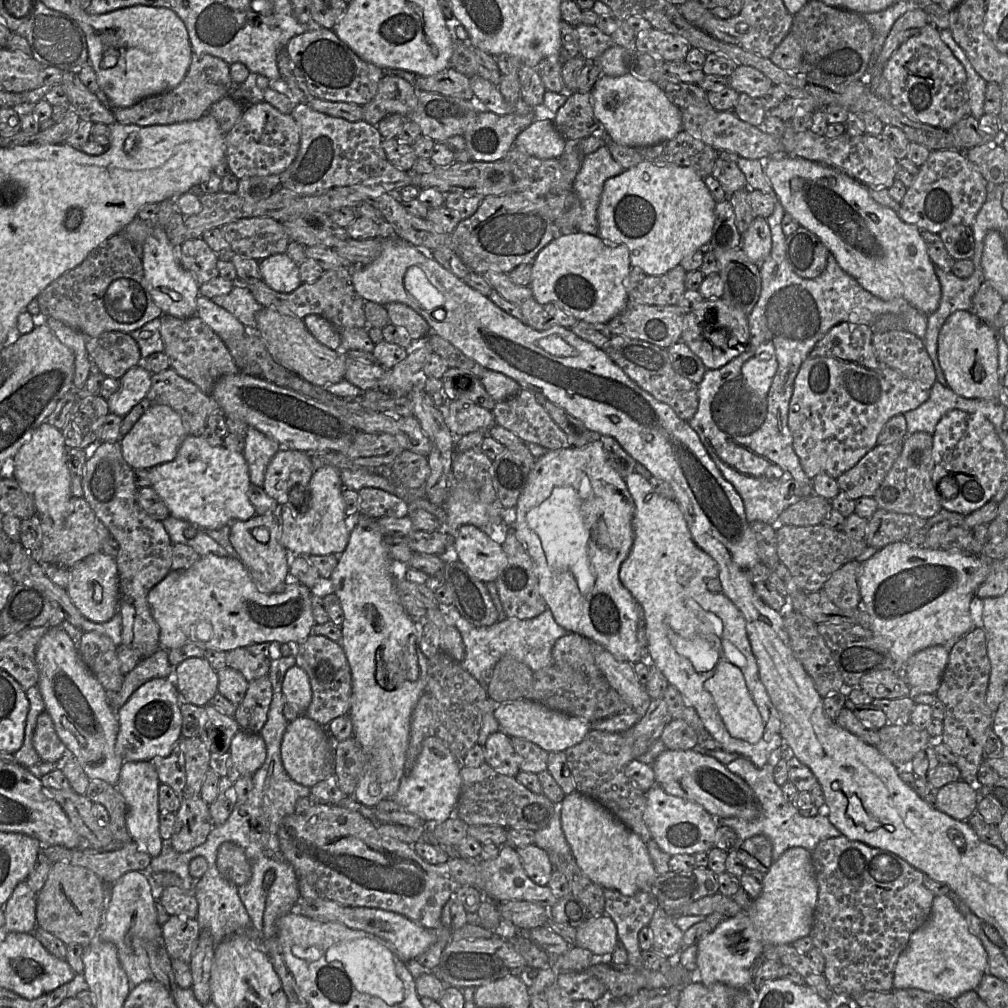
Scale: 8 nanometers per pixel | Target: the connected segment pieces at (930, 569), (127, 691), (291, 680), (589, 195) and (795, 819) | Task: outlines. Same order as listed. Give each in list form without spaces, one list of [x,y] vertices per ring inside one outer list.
[[[908,542],[888,544],[860,564],[858,585],[861,608],[871,618],[870,630],[880,645],[888,649],[894,661],[894,669],[887,670],[894,671],[903,671],[909,658],[916,652],[935,645],[949,647],[974,627],[970,603],[991,568],[990,560],[979,554],[911,546]]]
[[[160,648],[149,657],[144,657],[133,670],[124,675],[124,681],[118,695],[116,711],[145,682],[154,678],[172,678],[174,667],[168,660],[167,650]]]
[[[298,666],[287,670],[282,682],[282,692],[288,704],[303,715],[312,700],[312,689],[306,672]]]
[[[606,146],[585,155],[577,173],[573,191],[580,200],[582,212],[577,223],[579,232],[598,234],[598,207],[604,183],[625,169],[616,162]]]
[[[739,757],[727,764],[726,767],[730,772],[740,776],[751,787],[761,805],[761,813],[754,820],[735,817],[717,819],[719,825],[728,826],[736,833],[740,843],[756,835],[767,837],[772,845],[772,860],[774,862],[792,847],[802,847],[812,852],[820,842],[841,835],[841,832],[830,822],[825,812],[820,811],[817,816],[804,817],[793,802],[785,799],[781,787],[774,780],[775,766],[766,763],[759,768],[751,760]]]

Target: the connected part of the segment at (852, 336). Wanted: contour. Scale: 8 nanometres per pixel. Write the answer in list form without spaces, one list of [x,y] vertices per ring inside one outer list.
[[[841,322],[833,326],[810,352],[794,379],[788,427],[793,451],[811,480],[818,475],[837,479],[877,445],[878,435],[890,418],[916,409],[930,395],[929,389],[878,359],[872,343],[873,333],[874,329],[867,324]]]

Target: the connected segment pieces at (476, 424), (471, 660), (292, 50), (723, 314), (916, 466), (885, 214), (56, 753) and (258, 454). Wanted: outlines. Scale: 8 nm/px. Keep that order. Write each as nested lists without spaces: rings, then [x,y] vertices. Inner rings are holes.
[[[467,400],[447,401],[440,409],[444,409],[445,423],[456,438],[489,431],[496,425],[491,411]]]
[[[452,605],[444,607],[444,619],[455,626],[462,636],[465,655],[461,666],[481,685],[487,680],[491,670],[504,656],[510,655],[523,662],[534,672],[553,664],[552,649],[555,642],[568,632],[554,619],[552,612],[546,609],[543,613],[529,619],[505,617],[489,627],[477,627],[464,619]]]
[[[319,28],[292,37],[285,46],[315,98],[363,106],[375,96],[385,71],[360,58],[332,29]]]
[[[723,298],[704,299],[694,310],[685,314],[681,340],[703,361],[707,369],[721,368],[746,350],[750,340],[748,316]],[[720,329],[726,329],[730,339],[723,346],[715,346],[710,343],[710,333]]]
[[[916,432],[906,436],[899,456],[873,496],[879,509],[916,515],[926,520],[942,509],[941,497],[932,480],[934,468],[932,448],[932,434]]]
[[[792,155],[774,156],[766,160],[764,169],[765,174],[786,213],[790,214],[800,226],[806,228],[820,238],[830,253],[835,257],[839,266],[852,276],[865,290],[884,301],[904,299],[911,306],[925,315],[930,315],[937,309],[941,299],[941,285],[936,274],[935,266],[927,253],[925,243],[921,237],[921,230],[917,226],[904,222],[897,212],[877,203],[871,197],[869,188],[858,180],[848,176],[846,173],[838,169],[834,169],[822,163]]]
[[[45,711],[38,716],[33,733],[33,747],[41,762],[57,763],[71,756],[57,735],[53,720]]]
[[[249,427],[245,437],[243,456],[249,467],[252,485],[263,487],[265,472],[280,444],[254,427]]]

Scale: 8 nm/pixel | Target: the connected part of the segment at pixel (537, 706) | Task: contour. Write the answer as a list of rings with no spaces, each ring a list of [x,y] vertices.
[[[519,699],[512,703],[500,704],[494,710],[494,716],[499,723],[499,731],[510,737],[527,739],[547,752],[565,751],[578,744],[590,730],[586,720],[560,711],[530,699]]]

